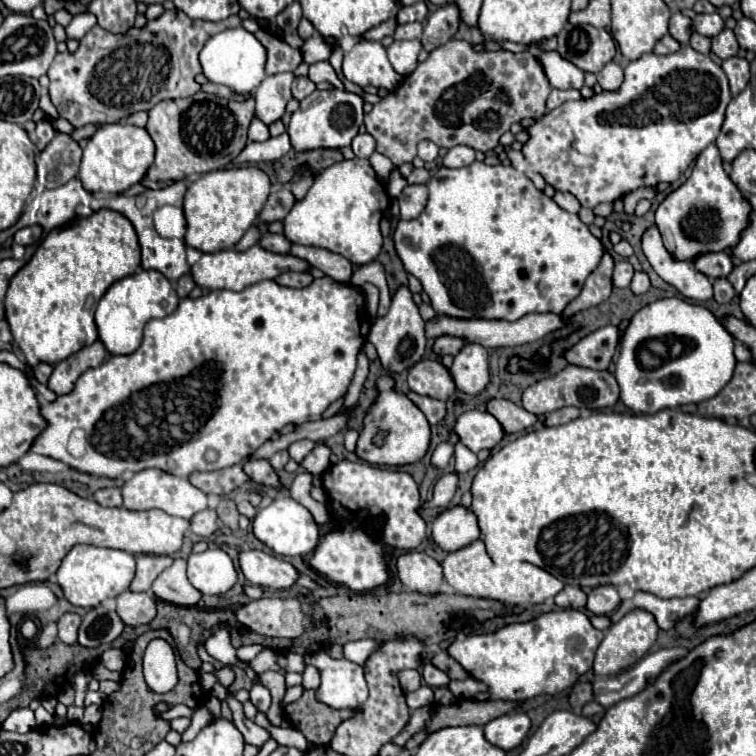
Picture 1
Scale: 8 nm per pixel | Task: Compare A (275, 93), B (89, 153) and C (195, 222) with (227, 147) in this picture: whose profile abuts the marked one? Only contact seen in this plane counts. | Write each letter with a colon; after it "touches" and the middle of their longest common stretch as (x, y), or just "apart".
A: touches (255, 105)
B: touches (152, 140)
C: touches (216, 169)

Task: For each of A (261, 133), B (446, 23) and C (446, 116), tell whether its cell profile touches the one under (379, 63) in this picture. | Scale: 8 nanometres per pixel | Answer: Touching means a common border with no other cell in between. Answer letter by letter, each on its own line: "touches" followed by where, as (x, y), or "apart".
A: apart
B: apart
C: touches (398, 85)

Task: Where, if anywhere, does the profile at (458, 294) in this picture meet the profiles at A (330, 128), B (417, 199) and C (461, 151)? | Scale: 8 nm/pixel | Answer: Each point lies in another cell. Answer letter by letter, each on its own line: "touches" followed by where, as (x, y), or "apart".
A: apart
B: touches (424, 207)
C: touches (459, 166)

